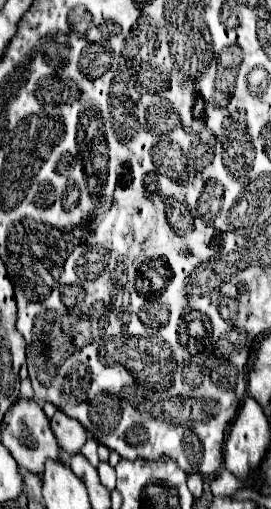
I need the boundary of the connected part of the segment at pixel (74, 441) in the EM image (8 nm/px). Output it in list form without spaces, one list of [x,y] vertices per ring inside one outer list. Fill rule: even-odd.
[[[58,411],[50,419],[50,425],[52,425],[52,431],[54,431],[56,439],[58,439],[58,445],[60,445],[62,453],[66,457],[80,453],[82,445],[88,439],[88,433],[86,433],[86,429],[76,419],[72,419],[72,417],[64,415],[62,411]]]

